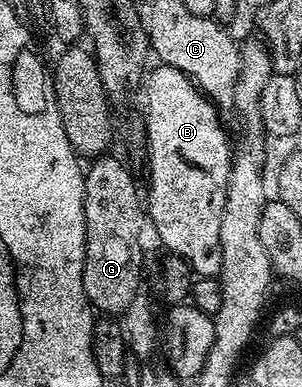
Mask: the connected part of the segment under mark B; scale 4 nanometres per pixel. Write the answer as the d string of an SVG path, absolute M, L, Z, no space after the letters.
M158 63L157 69L150 71L147 76L145 88L145 124L143 131L147 141L147 153L149 152L149 192L147 188L147 216L151 221L151 228L157 231L157 236L166 244L168 251L172 255L183 258L189 264L190 269L198 277L212 276L220 277L221 267L223 266L223 254L219 246L219 218L223 214L225 205L225 195L227 194L227 182L229 181L229 169L233 166L233 157L231 155L231 144L229 148L229 136L225 133L225 128L221 125L221 116L219 108L214 104L204 92L185 73L172 68L170 65Z

